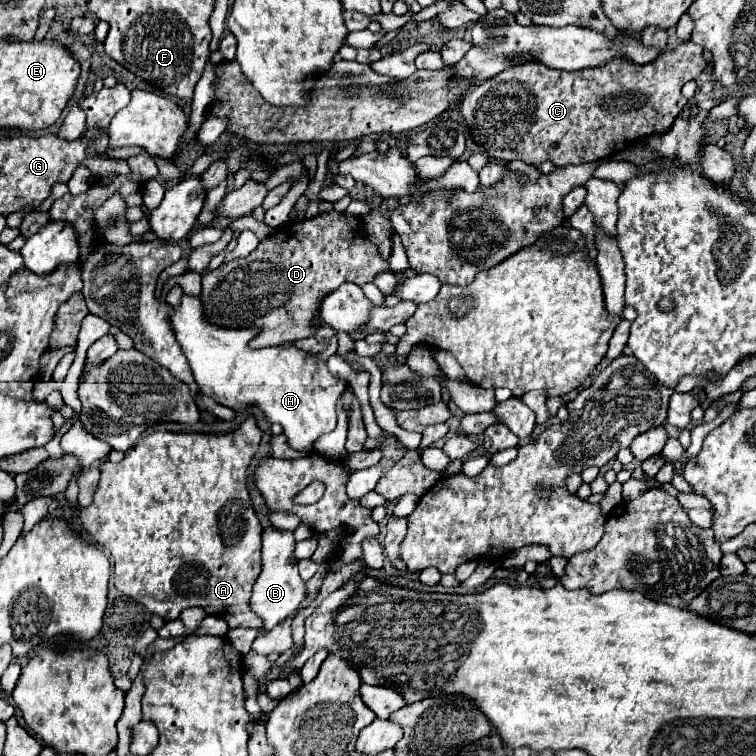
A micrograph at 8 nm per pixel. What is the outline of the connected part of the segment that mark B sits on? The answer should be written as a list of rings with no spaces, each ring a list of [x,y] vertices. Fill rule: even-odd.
[[[263,529],[263,571],[253,587],[251,611],[263,619],[263,629],[273,629],[281,625],[305,599],[305,583],[297,571],[295,539],[289,531]]]

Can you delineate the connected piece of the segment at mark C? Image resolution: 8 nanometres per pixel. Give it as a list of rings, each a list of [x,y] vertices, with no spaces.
[[[681,43],[673,51],[663,51],[655,61],[647,65],[637,65],[623,57],[613,57],[613,61],[561,73],[537,63],[513,65],[499,75],[471,87],[469,95],[461,103],[461,115],[465,117],[473,141],[483,147],[483,151],[501,161],[525,161],[529,165],[541,165],[551,161],[553,165],[579,165],[585,161],[597,161],[623,151],[627,145],[647,137],[651,133],[665,133],[673,125],[675,117],[687,105],[681,93],[683,83],[699,77],[707,61],[701,57],[703,49],[695,43]]]

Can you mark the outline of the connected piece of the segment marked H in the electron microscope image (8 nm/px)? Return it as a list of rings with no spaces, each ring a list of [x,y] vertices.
[[[183,295],[181,307],[173,311],[171,325],[175,337],[191,365],[195,383],[201,393],[231,409],[259,405],[267,421],[283,427],[289,447],[311,451],[315,441],[335,429],[335,403],[345,389],[345,381],[329,373],[327,365],[317,361],[293,345],[277,345],[267,349],[249,349],[253,329],[225,329],[209,325],[203,319],[199,297]]]

